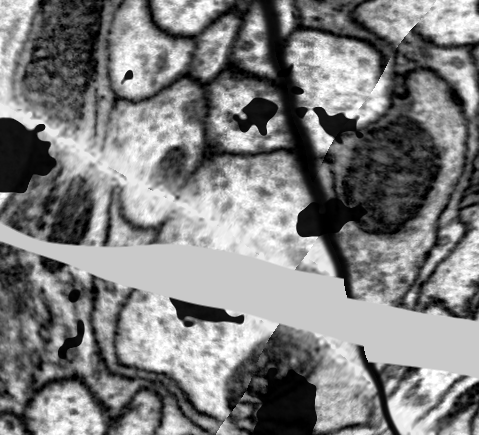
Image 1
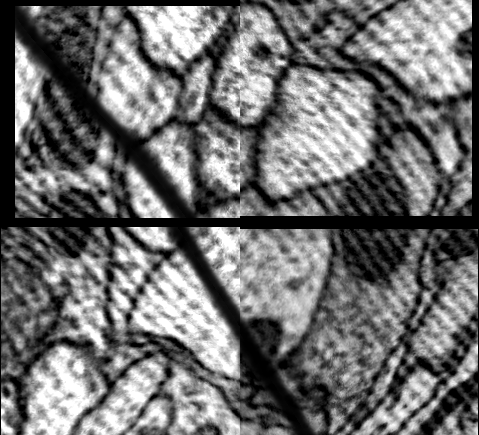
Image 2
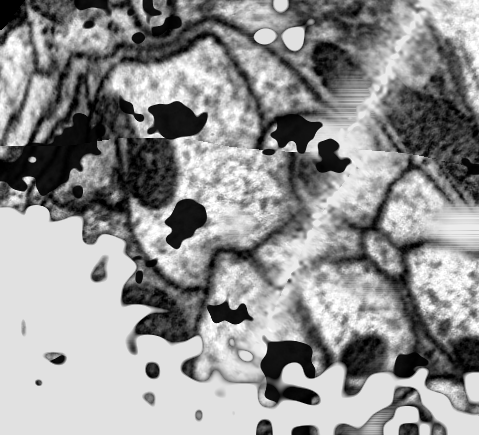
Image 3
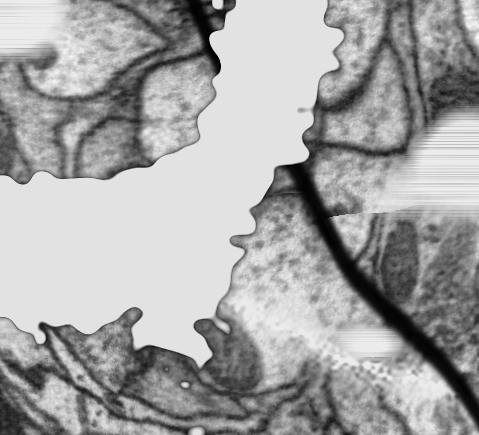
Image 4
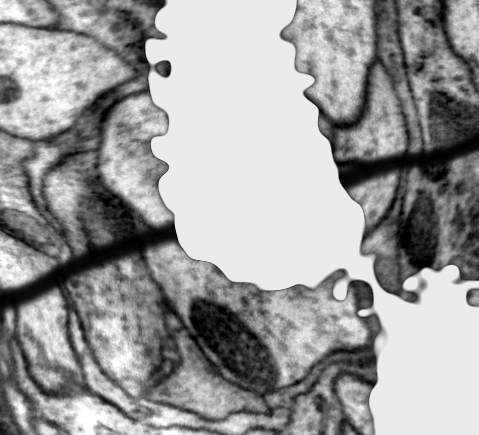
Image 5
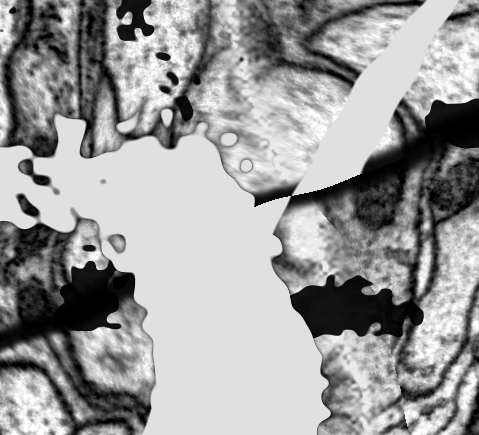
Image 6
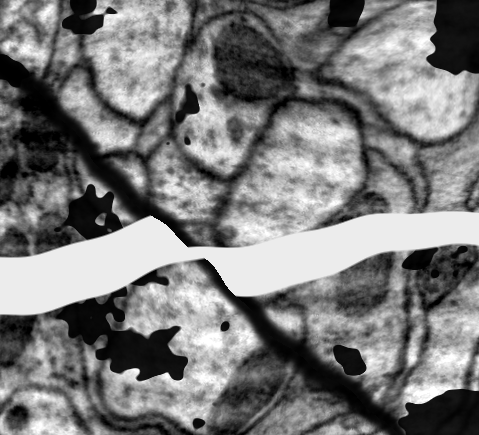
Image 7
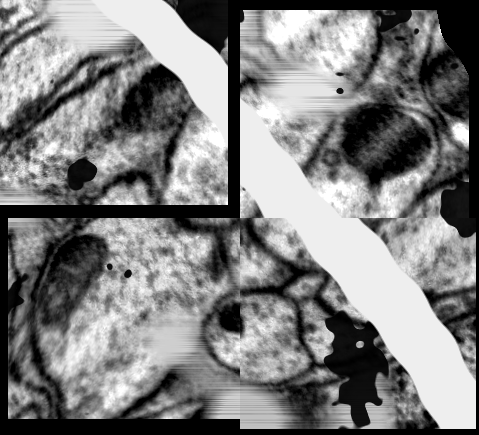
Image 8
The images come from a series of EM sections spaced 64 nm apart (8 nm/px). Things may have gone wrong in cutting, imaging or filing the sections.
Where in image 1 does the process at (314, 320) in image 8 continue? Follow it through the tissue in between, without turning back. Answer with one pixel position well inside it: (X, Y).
(145, 62)

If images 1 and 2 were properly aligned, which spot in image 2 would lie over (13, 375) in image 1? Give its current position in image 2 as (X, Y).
(20, 333)

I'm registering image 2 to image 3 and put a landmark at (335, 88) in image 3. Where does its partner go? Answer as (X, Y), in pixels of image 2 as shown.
(83, 231)

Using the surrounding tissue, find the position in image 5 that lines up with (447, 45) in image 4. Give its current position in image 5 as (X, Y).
(432, 64)

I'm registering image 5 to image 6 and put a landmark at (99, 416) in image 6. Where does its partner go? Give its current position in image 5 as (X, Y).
(366, 384)

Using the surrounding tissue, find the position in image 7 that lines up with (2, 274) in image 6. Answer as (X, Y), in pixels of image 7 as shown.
(23, 189)

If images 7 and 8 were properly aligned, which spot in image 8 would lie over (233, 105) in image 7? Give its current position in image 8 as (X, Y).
(357, 163)

